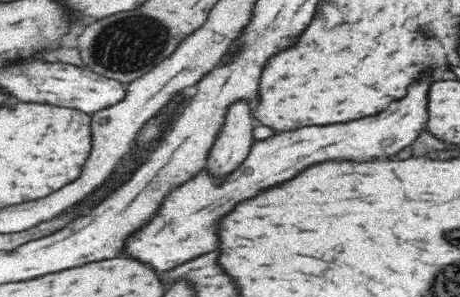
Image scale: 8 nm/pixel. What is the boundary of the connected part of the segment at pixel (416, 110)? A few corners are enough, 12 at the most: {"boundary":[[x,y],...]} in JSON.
{"boundary":[[423,75],[377,117],[257,140],[165,197],[124,243],[159,271],[217,249],[215,221],[329,159],[381,159],[426,128]]}

